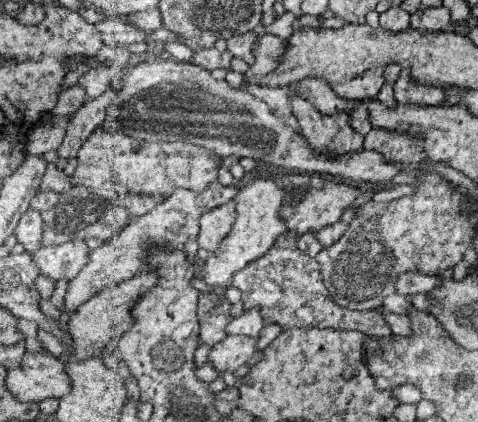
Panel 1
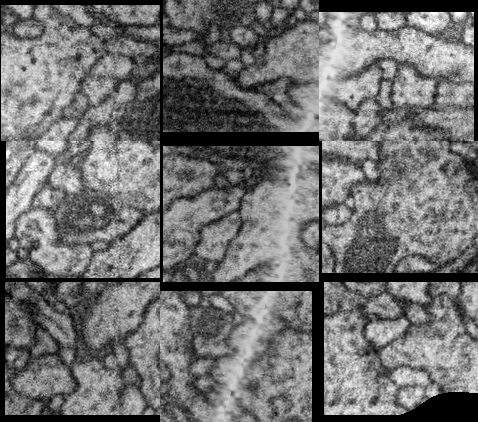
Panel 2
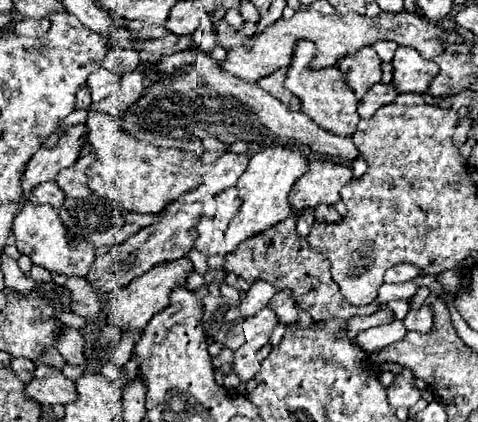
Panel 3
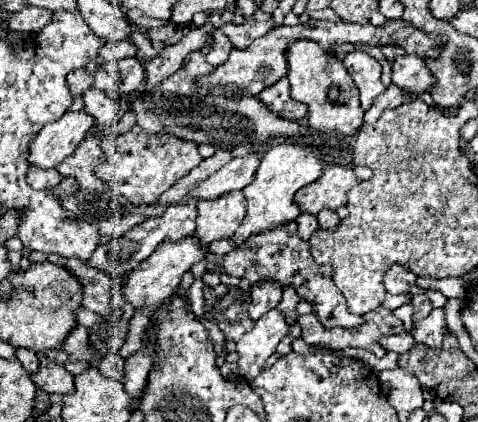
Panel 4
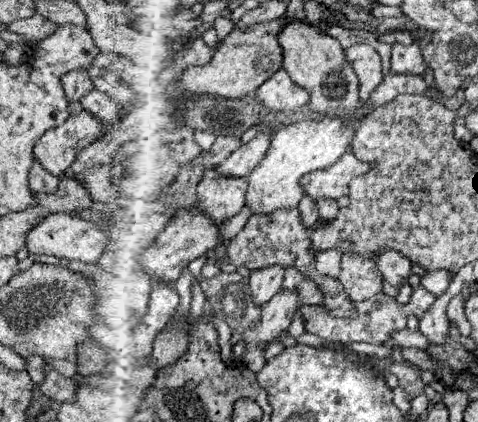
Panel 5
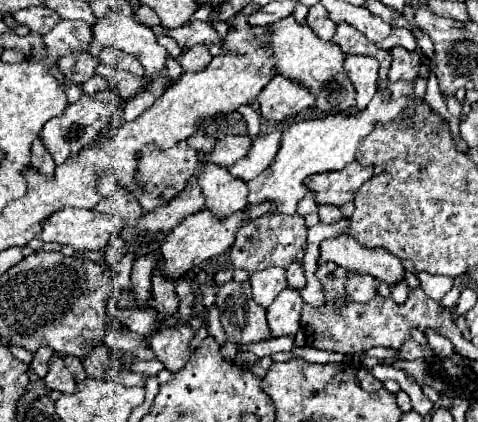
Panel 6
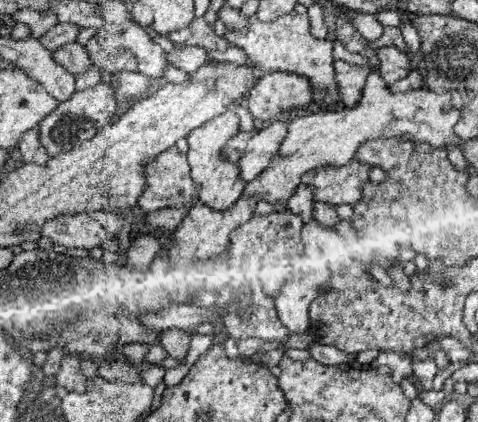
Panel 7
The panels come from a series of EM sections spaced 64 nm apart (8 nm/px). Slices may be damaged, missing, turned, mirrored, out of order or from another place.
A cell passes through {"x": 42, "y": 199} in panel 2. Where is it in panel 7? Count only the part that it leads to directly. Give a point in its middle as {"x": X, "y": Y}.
{"x": 30, "y": 146}

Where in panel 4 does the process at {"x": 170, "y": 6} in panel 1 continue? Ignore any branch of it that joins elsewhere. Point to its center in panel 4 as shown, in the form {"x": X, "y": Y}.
{"x": 202, "y": 0}

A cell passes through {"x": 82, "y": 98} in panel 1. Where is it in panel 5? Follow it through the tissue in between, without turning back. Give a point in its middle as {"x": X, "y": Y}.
{"x": 77, "y": 83}

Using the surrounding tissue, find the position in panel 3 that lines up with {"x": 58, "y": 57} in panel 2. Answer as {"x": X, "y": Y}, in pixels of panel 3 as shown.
{"x": 61, "y": 55}

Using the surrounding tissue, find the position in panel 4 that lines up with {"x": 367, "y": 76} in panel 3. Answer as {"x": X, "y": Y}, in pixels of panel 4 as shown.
{"x": 369, "y": 85}

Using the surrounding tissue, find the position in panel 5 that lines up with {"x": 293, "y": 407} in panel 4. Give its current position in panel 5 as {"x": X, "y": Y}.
{"x": 293, "y": 399}

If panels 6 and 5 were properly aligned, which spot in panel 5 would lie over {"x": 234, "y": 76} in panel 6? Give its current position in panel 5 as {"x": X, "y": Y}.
{"x": 234, "y": 68}

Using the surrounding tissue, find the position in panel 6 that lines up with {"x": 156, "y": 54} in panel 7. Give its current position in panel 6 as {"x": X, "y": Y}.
{"x": 164, "y": 52}

